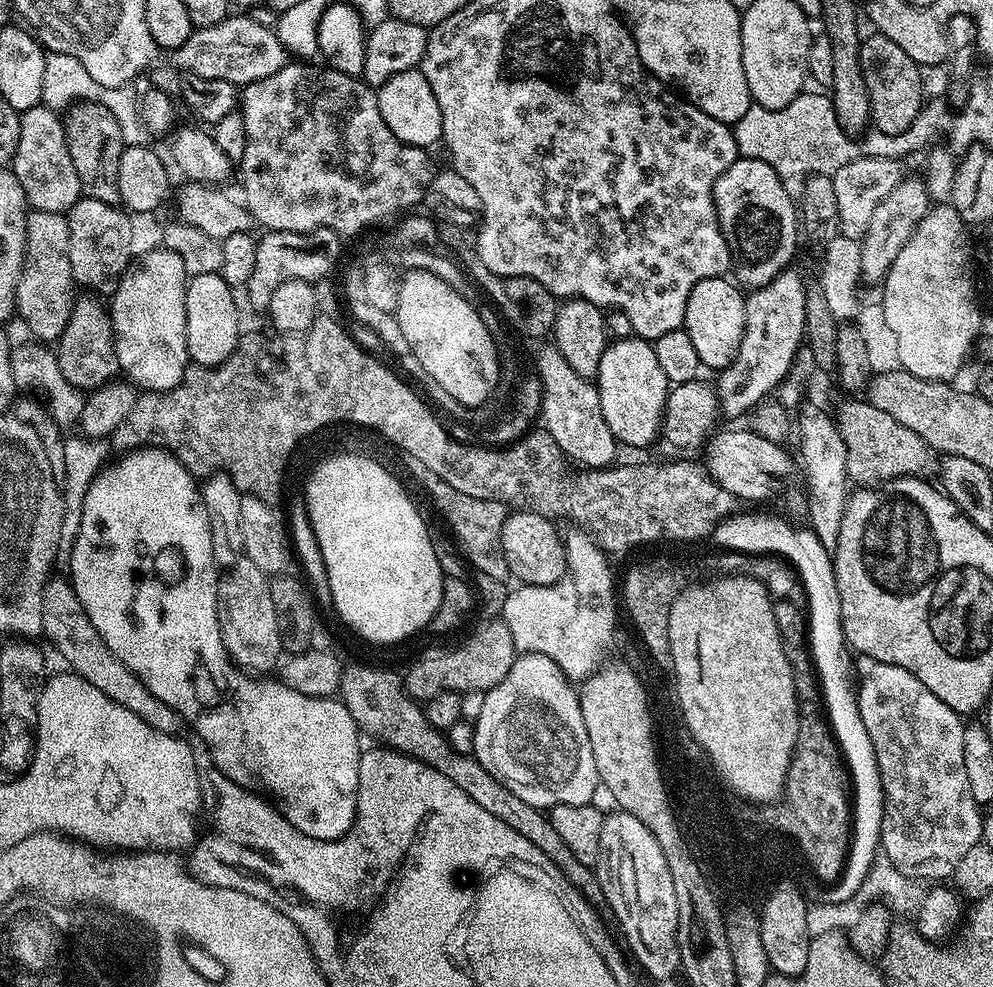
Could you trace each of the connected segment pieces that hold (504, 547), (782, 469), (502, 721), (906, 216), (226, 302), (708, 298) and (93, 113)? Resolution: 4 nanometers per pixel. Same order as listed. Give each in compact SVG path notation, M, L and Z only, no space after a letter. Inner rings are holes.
M523 510L509 511L502 523L500 534L501 552L505 555L509 573L517 576L520 584L530 586L550 586L564 576L566 566L566 550L561 529L556 529L549 517L537 512Z
M745 428L717 431L706 444L706 467L708 473L718 482L718 486L722 486L722 490L730 490L730 494L735 496L737 501L768 500L785 487L786 479L783 479L791 474L794 460L788 456L783 445L762 438L756 431Z
M526 652L517 655L516 660L510 666L510 674L506 674L506 678L502 678L502 682L498 682L498 686L494 686L490 691L484 693L482 714L478 714L478 718L474 722L474 750L472 756L498 782L502 782L506 786L506 790L510 790L510 794L518 794L518 798L522 798L522 802L530 802L530 806L541 810L551 810L559 804L569 804L570 806L591 804L597 799L595 797L596 788L598 792L601 787L598 766L594 766L594 750L590 750L590 734L586 734L586 722L582 722L582 706L580 705L577 689L574 687L573 681L562 674L560 667L550 658L546 658L546 654Z
M905 178L898 186L878 206L874 206L874 214L870 214L870 222L866 226L866 234L863 240L859 241L861 248L861 281L869 285L876 286L888 275L890 266L894 266L894 258L898 258L898 253L902 251L902 246L910 242L910 234L922 222L922 218L928 213L930 199L928 197L927 186L923 179Z
M219 272L198 274L188 281L186 290L186 346L188 359L202 368L217 368L240 344L240 312L236 309L234 290Z
M724 276L702 278L702 282L698 282L694 290L690 290L690 302L686 302L683 329L690 334L690 342L694 342L694 350L705 369L725 368L734 358L742 342L744 298L745 293Z
M81 99L81 104L72 104L68 113L63 113L64 128L72 128L72 137L68 139L70 158L74 161L74 170L78 170L78 182L84 196L98 202L120 204L118 194L118 162L126 147L122 128L107 103ZM82 128L82 130L80 130Z

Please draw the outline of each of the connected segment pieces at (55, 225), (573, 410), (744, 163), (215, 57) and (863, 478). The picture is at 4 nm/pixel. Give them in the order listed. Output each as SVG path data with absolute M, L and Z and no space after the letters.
M29 211L26 224L26 258L20 281L16 287L17 317L24 319L24 324L33 332L40 342L55 342L59 340L62 330L66 330L66 322L70 322L70 310L78 295L78 285L72 276L70 266L70 226L68 217L62 212Z
M548 346L534 356L534 367L540 375L540 416L543 427L558 442L569 461L588 470L607 468L616 456L618 442L602 418L600 391L593 381L582 378L570 367L570 362L554 346Z
M737 158L730 170L714 182L712 197L718 226L732 255L730 272L741 289L766 286L791 265L788 263L796 252L796 232L798 236L798 208L766 162Z
M230 14L225 20L218 22L218 26L193 30L185 43L174 49L175 67L181 73L198 74L198 78L222 78L222 82L237 86L270 78L270 74L282 70L289 63L290 53L269 25L267 28L248 16L251 15Z
M854 396L844 399L836 408L834 423L846 444L847 474L851 483L875 486L900 476L928 478L937 471L937 455L914 430L907 429L869 400Z

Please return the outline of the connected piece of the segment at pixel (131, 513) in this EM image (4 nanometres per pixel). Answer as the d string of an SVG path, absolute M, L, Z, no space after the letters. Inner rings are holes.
M136 448L133 452L123 453L119 458L104 466L93 479L92 485L86 490L86 498L80 515L80 529L72 547L72 557L67 571L70 573L70 583L77 595L78 601L84 607L93 626L102 636L106 646L121 660L126 667L134 672L154 694L154 698L161 699L166 706L170 706L181 716L188 728L196 731L196 736L208 747L208 756L212 759L215 771L232 780L238 786L249 788L251 792L263 794L271 798L278 805L280 812L290 822L290 826L298 829L301 836L309 836L315 840L337 840L350 830L356 817L356 791L358 790L358 762L362 745L362 733L356 727L354 718L350 718L350 710L336 698L321 698L307 696L291 689L279 679L253 678L249 673L240 671L232 663L231 656L224 648L218 610L216 609L216 585L218 583L218 565L212 561L212 547L210 546L210 522L206 518L204 501L201 489L198 487L197 477L182 466L177 456L165 448Z

